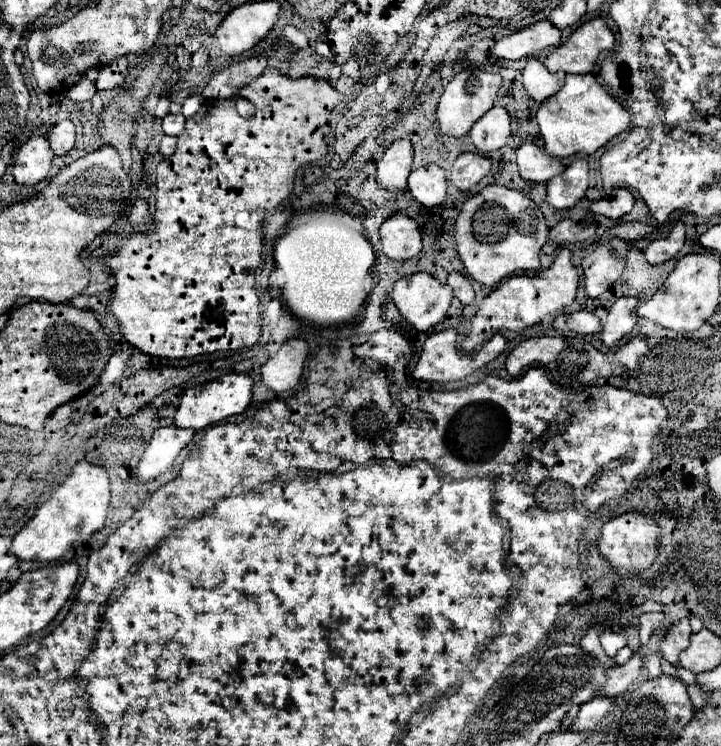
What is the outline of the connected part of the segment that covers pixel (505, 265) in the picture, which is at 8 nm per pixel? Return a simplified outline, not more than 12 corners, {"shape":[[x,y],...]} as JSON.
{"shape":[[492,184],[464,202],[454,238],[470,278],[540,270],[544,214]]}

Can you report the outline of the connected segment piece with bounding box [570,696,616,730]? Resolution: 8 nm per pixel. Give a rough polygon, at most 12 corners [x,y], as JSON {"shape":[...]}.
{"shape":[[596,696],[580,706],[570,730],[596,728],[616,698]]}

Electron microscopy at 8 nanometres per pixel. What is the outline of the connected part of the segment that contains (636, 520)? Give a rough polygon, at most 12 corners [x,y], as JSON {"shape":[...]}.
{"shape":[[644,514],[602,526],[598,550],[622,576],[654,562],[660,528]]}

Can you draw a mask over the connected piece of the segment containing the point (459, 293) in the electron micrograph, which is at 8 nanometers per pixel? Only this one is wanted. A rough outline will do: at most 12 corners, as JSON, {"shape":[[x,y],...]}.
{"shape":[[460,272],[448,276],[454,296],[462,304],[474,302],[474,288]]}

